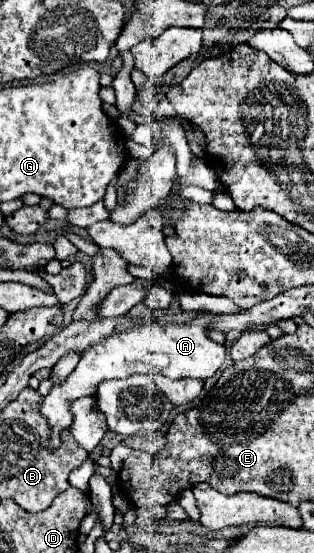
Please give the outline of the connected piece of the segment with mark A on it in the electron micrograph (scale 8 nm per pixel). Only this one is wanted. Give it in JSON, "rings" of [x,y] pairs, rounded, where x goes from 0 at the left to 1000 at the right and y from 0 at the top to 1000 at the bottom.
{"rings":[[[449,546],[427,553],[404,571],[430,573],[430,582],[449,582],[398,600],[366,600],[322,615],[315,622],[277,629],[258,640],[258,651],[245,665],[207,684],[194,694],[169,694],[162,709],[131,727],[131,749],[143,752],[162,785],[156,785],[156,814],[182,814],[194,807],[194,785],[226,778],[232,749],[226,749],[226,727],[264,716],[303,716],[309,698],[328,687],[366,687],[366,684],[411,684],[424,676],[519,676],[551,687],[576,684],[672,684],[717,655],[717,626],[678,618],[666,611],[666,590],[678,586],[672,568],[634,568],[634,575],[570,586],[570,582],[532,582],[506,586],[487,579],[487,562]]]}

